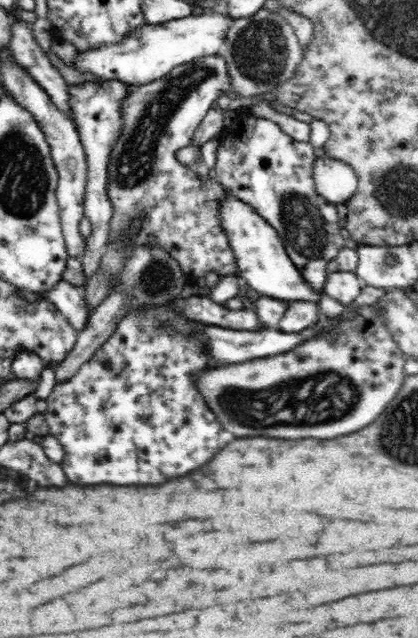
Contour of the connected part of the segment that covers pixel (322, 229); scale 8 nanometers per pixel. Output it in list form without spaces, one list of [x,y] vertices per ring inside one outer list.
[[[248,111],[230,115],[235,117],[233,124],[217,136],[221,138],[217,164],[214,165],[219,176],[217,180],[221,180],[220,183],[233,197],[255,209],[279,233],[295,266],[313,287],[323,292],[327,264],[336,258],[345,246],[345,240],[341,238],[339,212],[335,205],[319,195],[315,186],[315,147],[309,141],[293,140],[273,122],[255,118]]]

